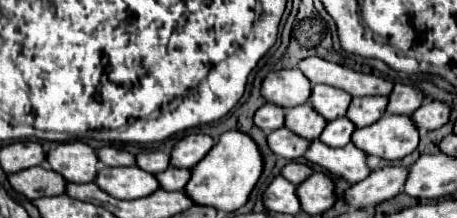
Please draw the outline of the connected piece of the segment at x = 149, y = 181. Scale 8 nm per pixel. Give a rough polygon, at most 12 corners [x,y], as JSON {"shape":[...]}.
{"shape":[[99,167],[95,183],[115,199],[159,189],[139,167]]}

